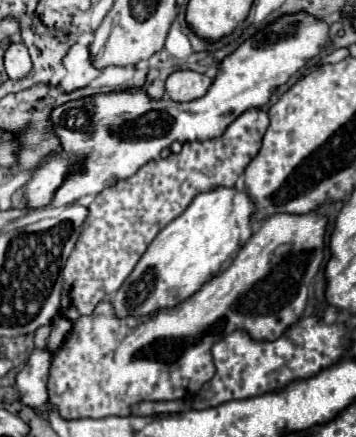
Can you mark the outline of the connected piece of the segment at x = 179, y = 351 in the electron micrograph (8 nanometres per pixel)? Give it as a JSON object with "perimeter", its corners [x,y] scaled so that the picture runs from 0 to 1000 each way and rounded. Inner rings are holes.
{"perimeter":[[[893,483],[865,492],[764,492],[713,529],[624,629],[584,643],[545,680],[399,735],[331,735],[315,698],[281,689],[258,721],[225,725],[208,739],[197,771],[146,812],[135,922],[163,936],[174,959],[292,959],[315,950],[365,954],[371,927],[393,918],[489,918],[551,904],[607,854],[596,826],[601,785],[657,757],[691,757],[713,780],[775,780],[854,725],[871,643],[910,597],[910,529],[916,497]]]}

